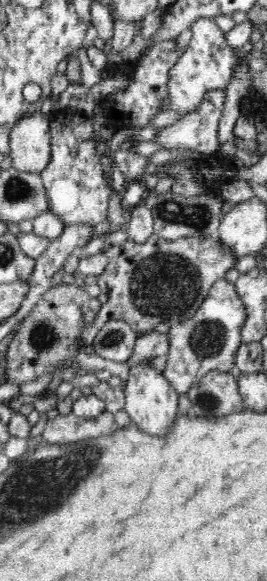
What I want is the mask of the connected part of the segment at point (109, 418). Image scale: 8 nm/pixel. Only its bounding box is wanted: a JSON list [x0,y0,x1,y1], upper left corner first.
[40,409,115,444]

